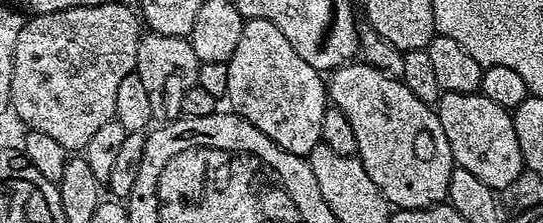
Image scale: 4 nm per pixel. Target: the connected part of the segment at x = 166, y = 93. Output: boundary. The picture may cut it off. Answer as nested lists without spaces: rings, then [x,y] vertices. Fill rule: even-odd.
[[[154,32],[142,35],[135,75],[147,90],[147,99],[151,102],[154,121],[168,122],[182,119],[183,98],[187,90],[191,90],[191,86],[197,84],[201,66],[201,60],[195,58],[195,50],[186,37],[164,36]]]

